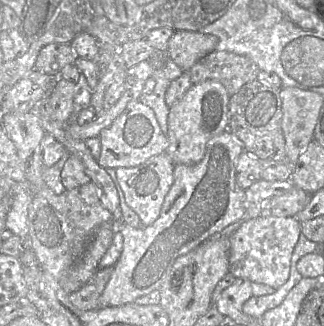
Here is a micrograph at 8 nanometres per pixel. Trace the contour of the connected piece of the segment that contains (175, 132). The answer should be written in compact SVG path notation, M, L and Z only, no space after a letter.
M206 80L193 84L184 96L169 107L167 138L169 145L165 152L174 164L194 165L202 160L207 142L228 130L228 103L230 96L225 87L217 80Z

